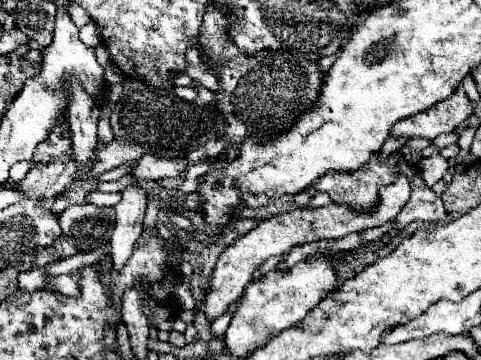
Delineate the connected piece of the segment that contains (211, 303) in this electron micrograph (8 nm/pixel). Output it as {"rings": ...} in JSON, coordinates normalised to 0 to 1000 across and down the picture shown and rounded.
{"rings":[[[832,489],[823,511],[790,522],[790,567],[773,583],[773,594],[748,594],[748,589],[728,583],[723,572],[686,567],[686,572],[674,572],[674,578],[607,583],[607,589],[574,594],[574,600],[561,600],[561,606],[545,611],[528,639],[520,639],[516,650],[495,661],[486,678],[478,678],[457,706],[453,733],[445,744],[445,767],[441,767],[441,806],[428,822],[424,872],[437,889],[445,889],[482,839],[491,839],[491,828],[499,828],[499,817],[507,817],[511,794],[524,783],[528,750],[541,744],[545,728],[553,728],[561,711],[599,706],[615,678],[661,672],[661,667],[678,667],[678,661],[694,661],[699,667],[699,661],[711,661],[711,656],[719,656],[728,644],[753,644],[761,633],[794,628],[794,622],[802,622],[802,617],[823,606],[823,594],[836,583],[836,572],[848,561],[848,550],[852,550],[852,506],[848,506],[844,489]]]}

